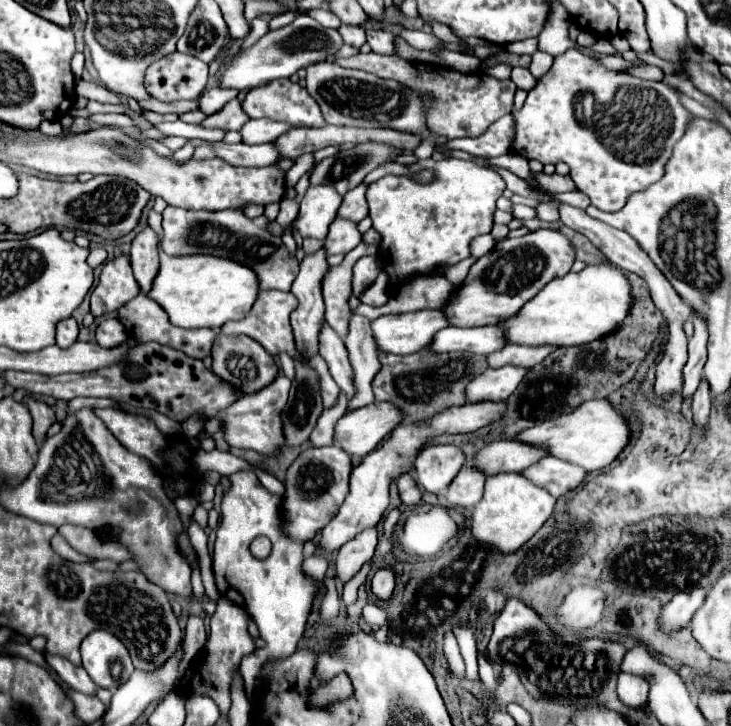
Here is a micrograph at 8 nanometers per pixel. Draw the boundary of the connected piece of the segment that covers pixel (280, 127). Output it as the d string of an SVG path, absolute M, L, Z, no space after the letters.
M260 118L260 120L250 120L248 124L244 124L240 134L246 144L266 144L266 142L276 142L276 136L280 136L288 130L292 130L290 124Z

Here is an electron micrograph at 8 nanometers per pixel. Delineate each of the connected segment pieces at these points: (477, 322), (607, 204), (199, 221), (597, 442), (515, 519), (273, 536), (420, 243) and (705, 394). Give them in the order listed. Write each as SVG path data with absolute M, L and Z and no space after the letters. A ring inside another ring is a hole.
M536 230L522 238L504 238L496 248L482 256L470 270L466 284L454 292L446 304L446 316L454 326L490 326L516 316L520 308L532 300L550 280L566 276L574 264L576 248L558 230ZM500 318L500 320L494 320Z
M572 48L554 58L552 68L536 82L524 106L512 112L512 118L512 152L542 164L566 162L574 184L590 198L592 206L604 212L616 212L626 204L632 192L640 192L664 176L664 166L672 156L672 148L684 136L692 114L680 104L672 86L640 80L624 72L612 72L604 68L600 60Z
M168 206L162 214L162 226L164 226L164 240L162 250L172 256L186 256L186 254L214 254L214 256L228 256L232 260L238 260L246 266L250 266L260 280L262 290L284 290L288 292L296 272L298 272L298 260L288 254L286 246L280 238L270 236L266 230L268 220L264 216L260 218L246 218L240 210L222 210L222 212L206 212L206 210L184 210L184 208L172 208Z
M590 400L570 414L562 414L556 420L546 420L544 424L520 432L516 440L542 446L550 452L550 456L558 456L566 462L572 462L592 472L608 468L618 458L618 454L628 446L630 426L626 416L620 414L610 400Z
M500 472L486 480L484 496L474 506L472 514L472 534L480 542L492 544L502 552L514 552L522 544L526 544L536 530L552 516L556 506L556 498L548 494L544 488L532 484L520 472Z
M236 472L230 476L230 482L232 488L222 498L222 522L216 530L212 570L218 592L250 614L266 644L264 650L252 652L240 664L246 696L252 700L262 684L264 666L296 652L318 594L318 584L302 572L304 542L282 532L282 496L270 494L254 472ZM258 536L266 536L272 542L272 552L266 560L256 560L250 554L250 542Z
M418 160L416 164L408 166L410 172L418 174L422 170L432 170L434 178L428 184L420 184L412 176L384 176L378 182L368 186L366 198L370 206L370 218L374 222L374 228L382 234L382 242L378 246L378 258L384 266L382 270L388 274L390 284L402 284L412 276L438 276L442 268L458 264L460 260L470 256L470 242L476 236L490 234L494 226L494 210L496 200L506 190L506 184L502 176L486 166L480 166L476 162L464 162L464 160Z
M702 378L698 390L694 392L692 396L694 404L692 404L692 410L694 410L694 424L700 424L704 426L708 422L708 414L710 414L710 388L708 388L708 382Z

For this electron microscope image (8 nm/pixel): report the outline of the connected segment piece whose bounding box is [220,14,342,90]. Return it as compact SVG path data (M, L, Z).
M300 14L300 16L296 16L294 22L286 24L284 28L264 34L252 48L238 52L234 58L230 58L224 64L220 86L250 90L250 88L258 88L270 80L276 80L276 78L290 78L300 68L308 68L310 64L328 60L330 56L334 58L334 54L340 50L340 46L342 46L342 38L340 38L338 30L324 28L310 16Z

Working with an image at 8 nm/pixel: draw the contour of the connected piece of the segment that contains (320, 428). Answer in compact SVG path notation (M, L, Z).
M340 392L338 402L332 408L326 408L322 412L316 428L312 430L310 440L312 440L314 446L328 446L328 444L334 442L334 426L336 426L336 420L340 416L344 416L346 408L348 408L348 398L344 396L344 392Z

